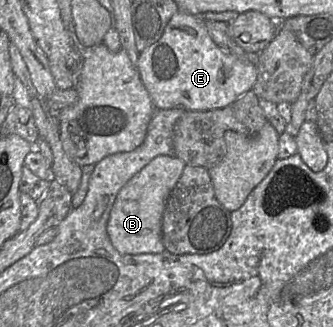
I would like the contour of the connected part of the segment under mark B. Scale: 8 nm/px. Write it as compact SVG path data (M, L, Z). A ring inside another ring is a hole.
M160 155L135 174L120 190L110 212L107 233L121 254L162 253L162 218L167 199L186 166L175 155Z

